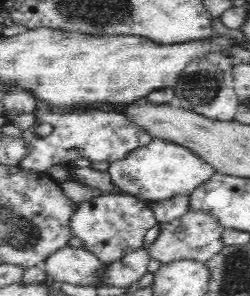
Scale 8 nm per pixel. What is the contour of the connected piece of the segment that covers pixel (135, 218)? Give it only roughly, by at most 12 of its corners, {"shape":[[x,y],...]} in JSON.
{"shape":[[128,194],[95,196],[72,216],[76,243],[103,262],[143,248],[157,224]]}

